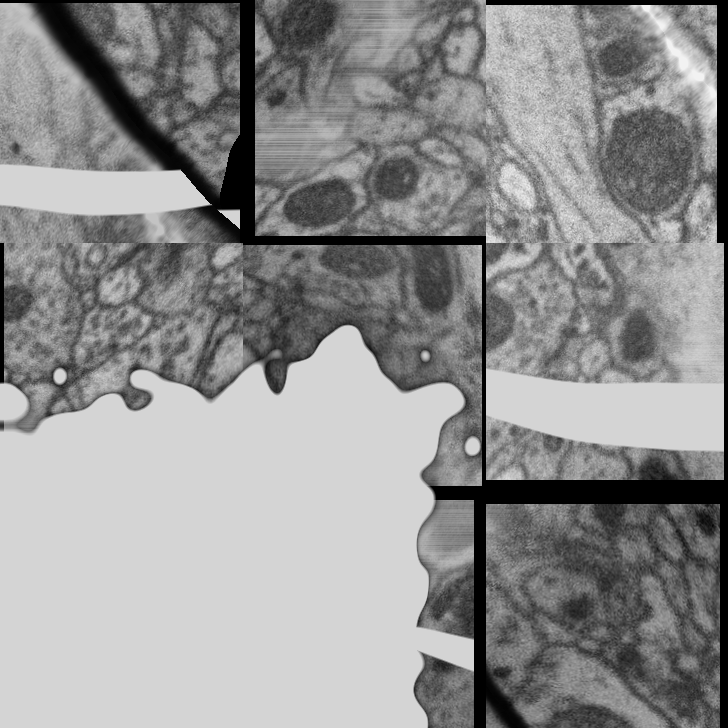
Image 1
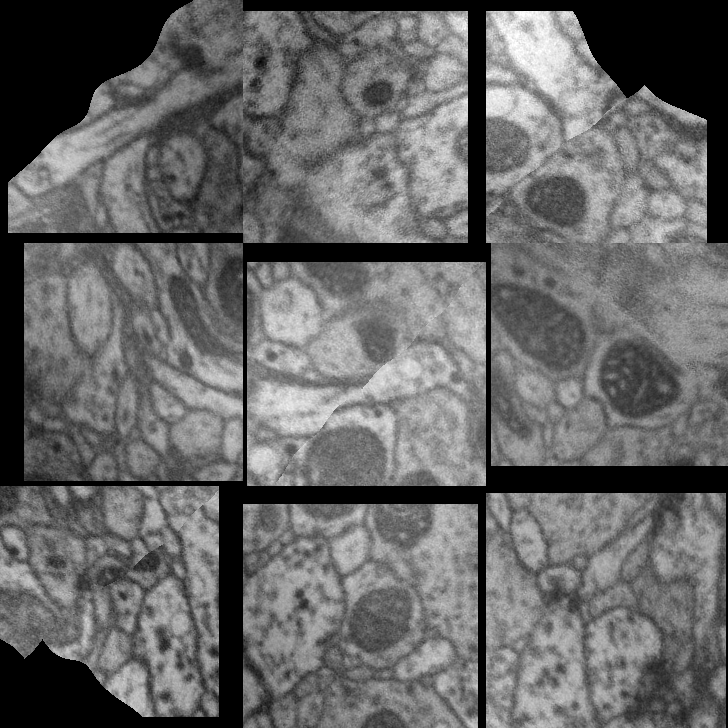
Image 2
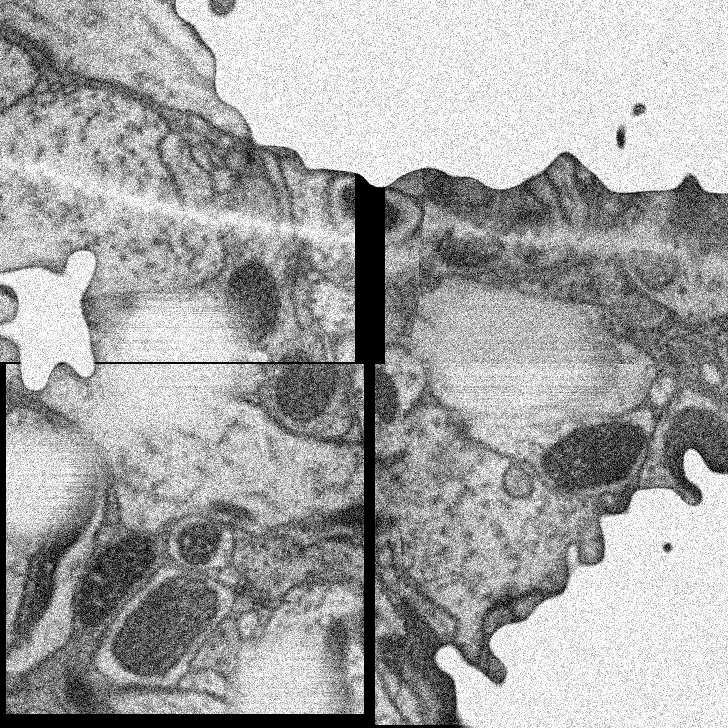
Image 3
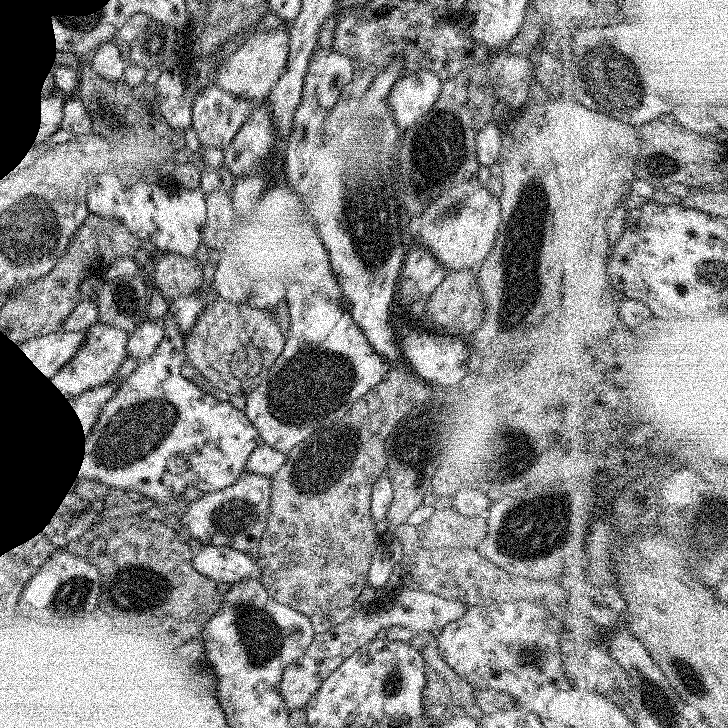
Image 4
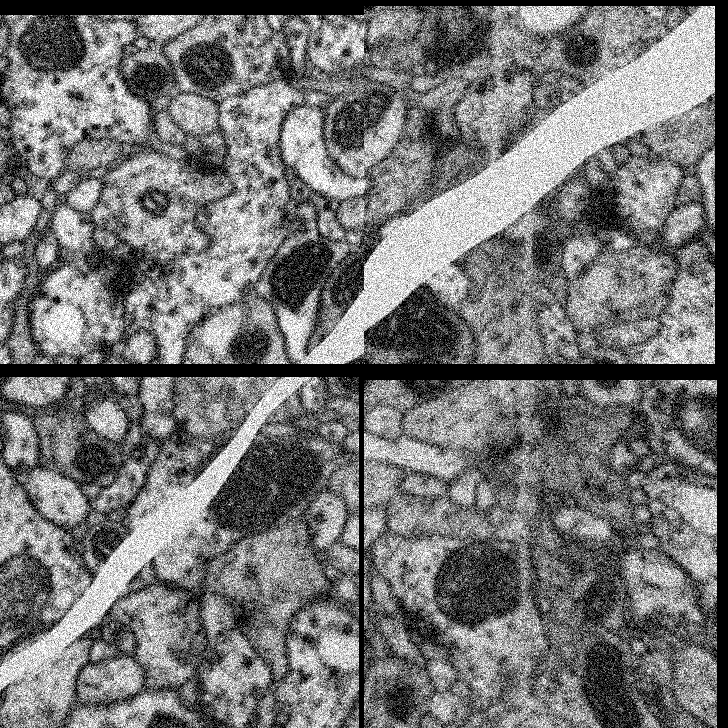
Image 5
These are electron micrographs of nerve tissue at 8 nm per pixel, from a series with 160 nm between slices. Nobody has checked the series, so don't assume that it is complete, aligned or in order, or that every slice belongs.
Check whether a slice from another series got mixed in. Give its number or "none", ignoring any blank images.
3

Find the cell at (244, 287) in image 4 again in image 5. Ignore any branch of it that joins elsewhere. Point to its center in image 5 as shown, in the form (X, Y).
(63, 86)

